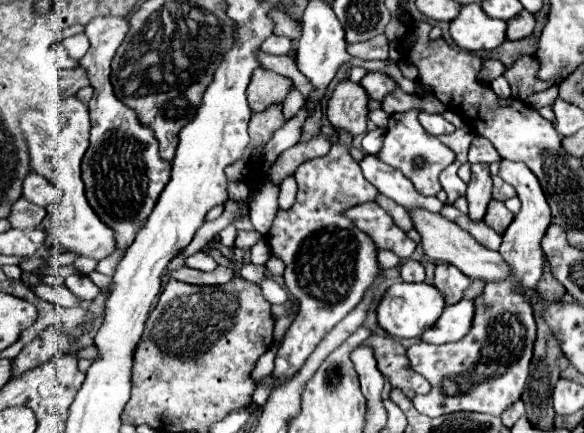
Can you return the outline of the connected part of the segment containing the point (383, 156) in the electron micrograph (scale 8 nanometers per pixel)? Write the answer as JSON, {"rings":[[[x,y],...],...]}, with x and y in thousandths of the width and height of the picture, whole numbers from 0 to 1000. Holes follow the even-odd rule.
{"rings":[[[702,254],[702,259],[688,259],[688,263],[671,263],[668,268],[668,282],[664,282],[664,296],[661,296],[661,323],[658,323],[658,337],[654,346],[647,351],[651,370],[658,370],[661,379],[675,383],[678,393],[685,393],[705,425],[709,434],[726,448],[726,453],[747,453],[750,439],[757,434],[753,420],[750,420],[750,406],[753,397],[771,383],[777,370],[781,370],[781,356],[760,337],[750,319],[743,314],[733,314],[726,305],[726,296],[719,296],[719,282],[716,282],[716,259],[712,254]],[[712,360],[726,360],[729,370],[729,383],[726,393],[709,393],[709,365]]]}

